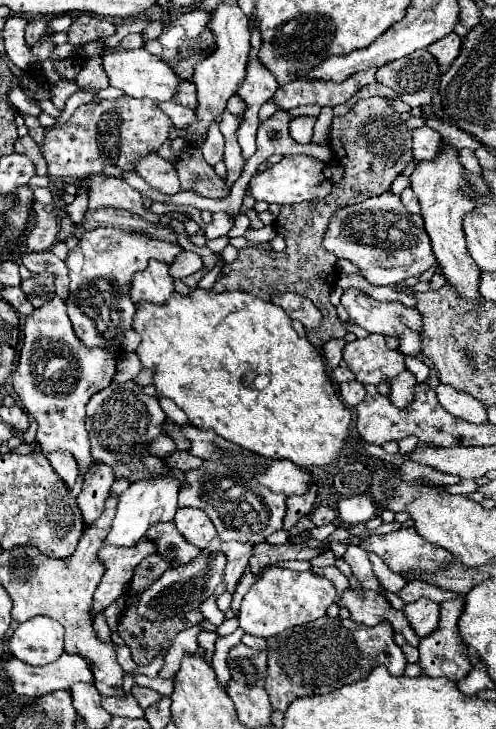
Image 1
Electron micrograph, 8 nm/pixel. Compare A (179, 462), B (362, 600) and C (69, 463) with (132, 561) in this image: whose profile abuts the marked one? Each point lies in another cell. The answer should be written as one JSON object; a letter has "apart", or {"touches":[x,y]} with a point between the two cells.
{"A":"apart","B":"apart","C":"apart"}

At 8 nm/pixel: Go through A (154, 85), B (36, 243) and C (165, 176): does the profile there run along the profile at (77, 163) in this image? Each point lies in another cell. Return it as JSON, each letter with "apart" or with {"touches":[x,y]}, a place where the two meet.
{"A":{"touches":[141,97]},"B":"apart","C":{"touches":[139,156]}}

